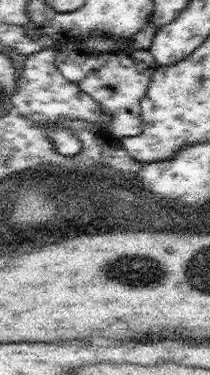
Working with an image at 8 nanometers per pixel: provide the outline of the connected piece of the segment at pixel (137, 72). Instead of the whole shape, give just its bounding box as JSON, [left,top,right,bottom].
[55,44,159,137]

